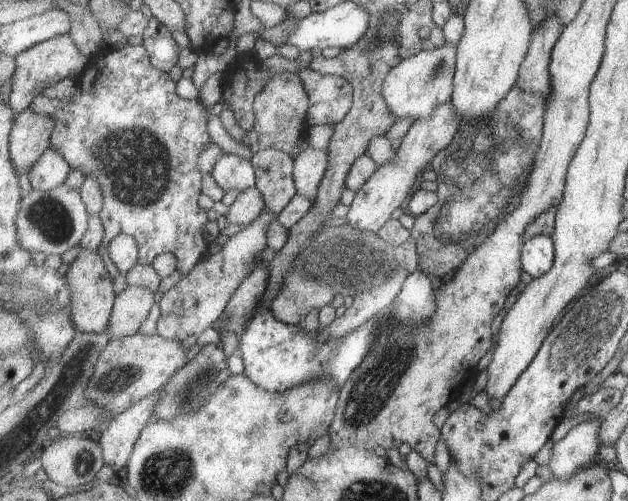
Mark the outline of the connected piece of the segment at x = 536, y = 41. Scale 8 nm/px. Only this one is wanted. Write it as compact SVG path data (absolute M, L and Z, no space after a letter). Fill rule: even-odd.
M549 17L534 29L531 45L521 65L518 85L523 91L541 93L545 98L553 93L550 64L552 51L560 40L565 25L559 17Z

